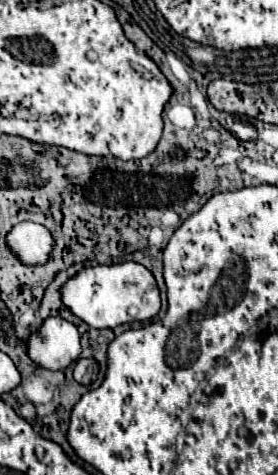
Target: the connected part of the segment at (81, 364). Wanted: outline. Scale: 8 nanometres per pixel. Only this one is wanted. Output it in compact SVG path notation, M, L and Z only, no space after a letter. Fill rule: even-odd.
M78 359L76 362L73 377L82 385L90 385L98 375L98 363L94 359Z

